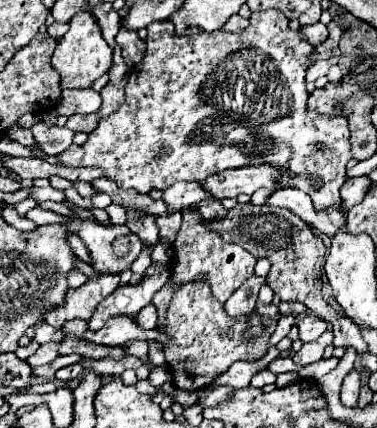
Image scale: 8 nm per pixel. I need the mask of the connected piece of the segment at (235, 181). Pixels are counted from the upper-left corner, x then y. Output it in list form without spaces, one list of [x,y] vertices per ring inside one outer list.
[[[245,166],[211,174],[201,186],[217,200],[235,198],[239,194],[253,194],[259,188],[281,188],[277,184],[277,170],[273,166]]]

